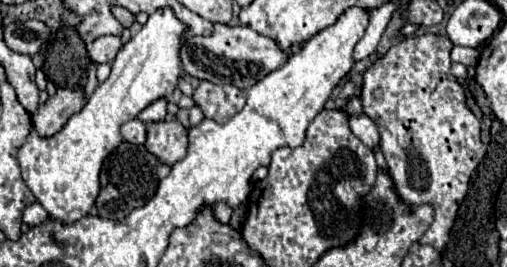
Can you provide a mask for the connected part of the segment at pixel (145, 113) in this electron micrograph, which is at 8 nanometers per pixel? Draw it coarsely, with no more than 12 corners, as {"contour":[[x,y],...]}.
{"contour":[[166,98],[152,102],[138,118],[144,124],[166,118]]}

